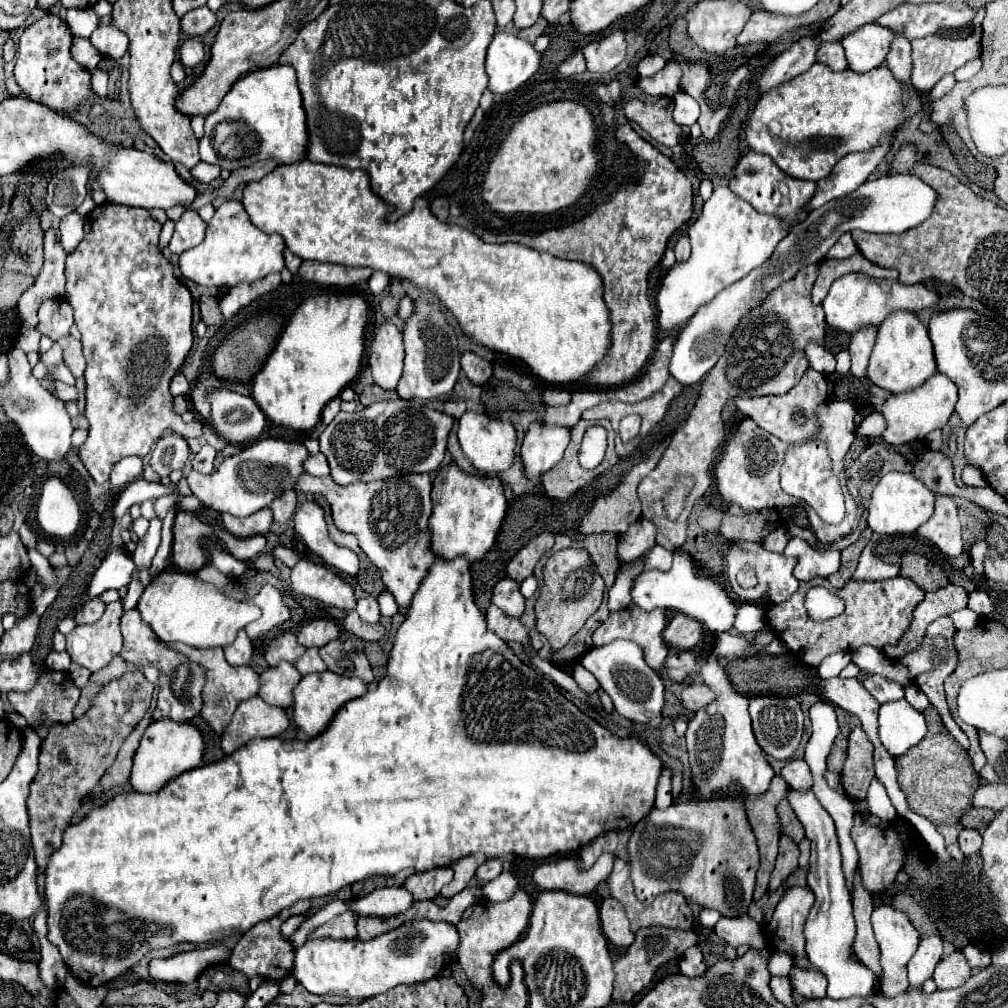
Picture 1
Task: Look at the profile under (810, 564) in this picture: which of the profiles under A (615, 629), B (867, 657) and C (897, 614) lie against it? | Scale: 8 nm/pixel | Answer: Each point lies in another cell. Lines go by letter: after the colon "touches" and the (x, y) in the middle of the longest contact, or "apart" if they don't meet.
A: apart
B: apart
C: touches (813, 577)

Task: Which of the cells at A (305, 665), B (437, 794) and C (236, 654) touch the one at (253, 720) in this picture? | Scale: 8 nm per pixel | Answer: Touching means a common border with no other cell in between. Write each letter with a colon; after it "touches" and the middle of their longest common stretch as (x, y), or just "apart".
A: apart
B: touches (250, 740)
C: apart

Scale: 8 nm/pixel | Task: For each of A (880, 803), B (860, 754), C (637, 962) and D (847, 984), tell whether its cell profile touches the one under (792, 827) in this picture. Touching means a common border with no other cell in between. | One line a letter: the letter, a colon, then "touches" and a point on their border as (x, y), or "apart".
A: apart
B: apart
C: apart
D: touches (796, 815)

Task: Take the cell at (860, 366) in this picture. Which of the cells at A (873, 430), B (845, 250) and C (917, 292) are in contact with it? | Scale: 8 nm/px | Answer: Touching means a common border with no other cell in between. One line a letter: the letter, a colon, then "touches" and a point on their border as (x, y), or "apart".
A: apart
B: apart
C: touches (864, 326)

